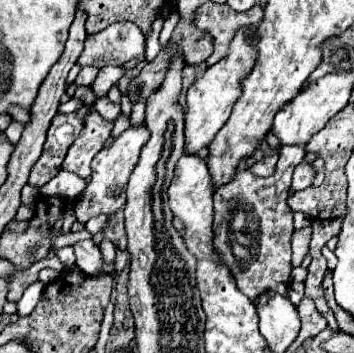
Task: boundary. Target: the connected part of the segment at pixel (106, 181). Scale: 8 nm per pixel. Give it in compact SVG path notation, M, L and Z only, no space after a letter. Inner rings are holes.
M142 125L140 129L128 127L118 139L108 143L92 161L92 177L86 185L86 189L80 193L80 197L74 201L74 215L84 225L90 217L96 215L112 215L126 203L126 185L132 169L138 163L138 155L142 145L148 141L148 129Z

